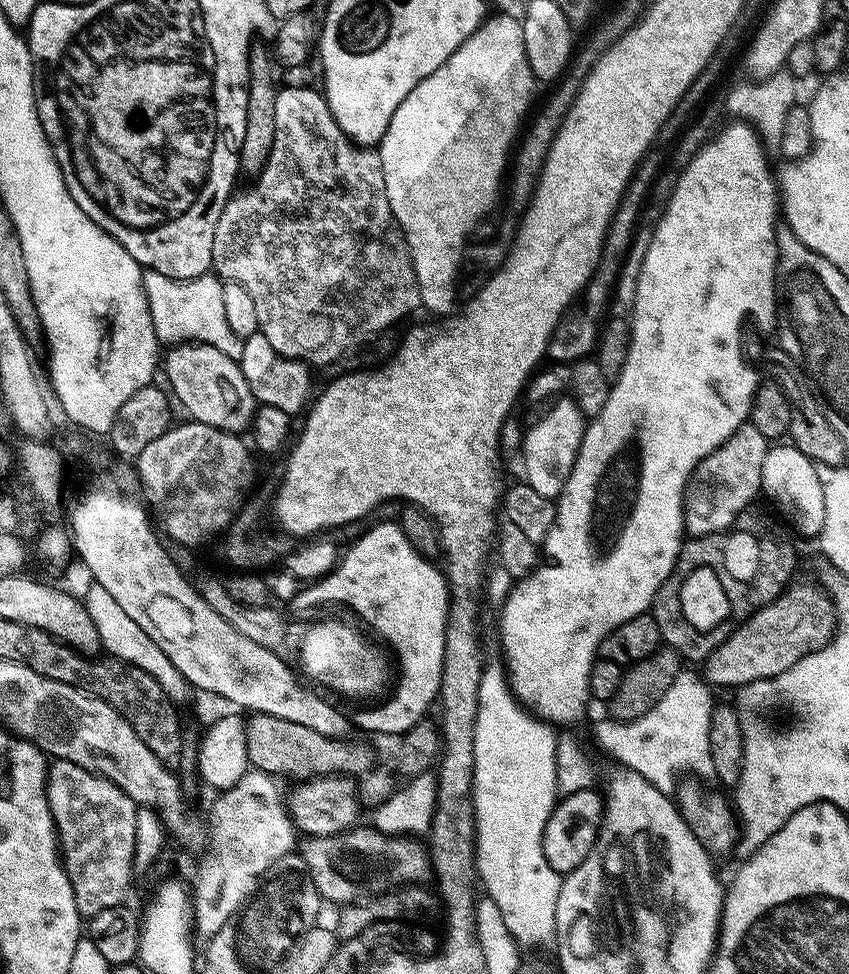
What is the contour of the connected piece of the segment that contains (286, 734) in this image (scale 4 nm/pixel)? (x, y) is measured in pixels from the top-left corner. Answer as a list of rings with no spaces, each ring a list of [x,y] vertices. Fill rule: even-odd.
[[[252,714],[247,717],[246,750],[248,751],[248,763],[257,772],[266,772],[270,776],[283,778],[286,776],[300,776],[296,778],[311,778],[314,776],[351,776],[359,778],[373,767],[372,748],[368,744],[359,744],[353,738],[341,738],[335,740],[326,734],[318,734],[318,730],[309,730],[298,722],[286,722],[282,718]]]

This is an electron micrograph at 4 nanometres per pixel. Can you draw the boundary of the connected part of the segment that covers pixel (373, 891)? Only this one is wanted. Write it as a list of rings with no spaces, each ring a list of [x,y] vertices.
[[[357,826],[347,828],[345,832],[339,832],[333,836],[314,836],[303,841],[304,860],[316,888],[320,891],[325,901],[333,900],[336,906],[345,906],[356,901],[362,901],[367,897],[379,896],[380,893],[389,892],[400,888],[405,884],[417,884],[427,881],[428,876],[433,875],[432,858],[427,847],[419,844],[419,839],[411,835],[388,836],[371,826]]]

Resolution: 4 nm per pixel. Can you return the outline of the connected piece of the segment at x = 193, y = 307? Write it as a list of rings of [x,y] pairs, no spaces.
[[[144,272],[144,293],[150,306],[156,339],[161,345],[172,346],[174,328],[230,328],[226,322],[226,306],[222,306],[224,284],[219,276],[205,274],[193,280],[166,278],[166,274]]]

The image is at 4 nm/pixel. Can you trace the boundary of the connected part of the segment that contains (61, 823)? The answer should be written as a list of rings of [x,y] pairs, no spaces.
[[[53,759],[48,766],[48,801],[52,810],[52,817],[56,822],[56,832],[62,851],[64,868],[68,871],[68,877],[72,882],[72,889],[78,902],[78,910],[81,917],[91,918],[97,916],[102,910],[110,910],[114,906],[124,904],[127,901],[128,891],[132,888],[132,874],[137,871],[135,866],[135,836],[136,836],[136,818],[138,806],[123,792],[114,782],[110,782],[106,777],[99,776],[96,772],[86,770],[82,766],[74,766],[74,762]]]

